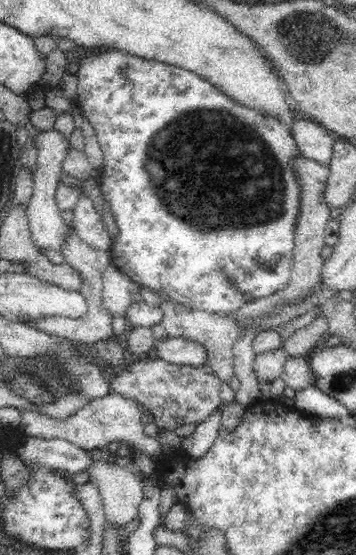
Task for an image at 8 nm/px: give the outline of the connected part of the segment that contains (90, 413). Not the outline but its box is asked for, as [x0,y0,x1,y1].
[19,392,162,459]

